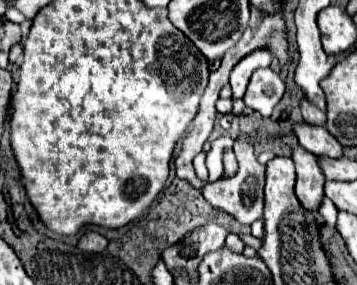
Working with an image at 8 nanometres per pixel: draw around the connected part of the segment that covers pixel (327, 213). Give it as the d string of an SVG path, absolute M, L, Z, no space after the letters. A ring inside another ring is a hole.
M327 197L323 199L323 205L319 207L319 213L321 213L327 227L331 227L331 229L337 227L337 207L333 205L331 199L327 199Z

